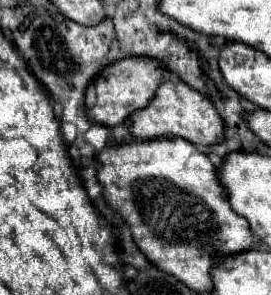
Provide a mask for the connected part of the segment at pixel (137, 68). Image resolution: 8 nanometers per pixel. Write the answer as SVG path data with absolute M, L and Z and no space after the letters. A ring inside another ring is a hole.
M137 57L137 59L119 59L119 69L117 67L107 67L103 69L103 73L99 73L93 81L95 87L95 105L91 109L87 109L87 115L91 121L101 123L105 127L115 127L127 121L127 117L145 107L149 103L149 99L155 95L155 89L161 85L161 73L159 73L161 65L155 61L149 61L145 57Z

